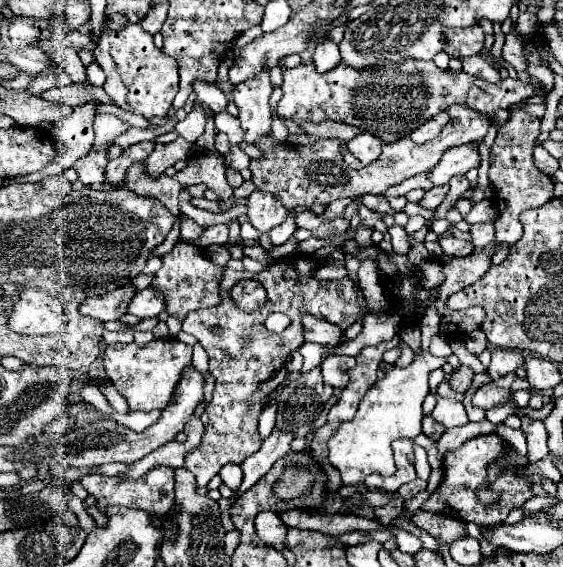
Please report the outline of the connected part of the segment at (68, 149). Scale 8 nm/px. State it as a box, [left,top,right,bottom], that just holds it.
[16,106,96,183]

